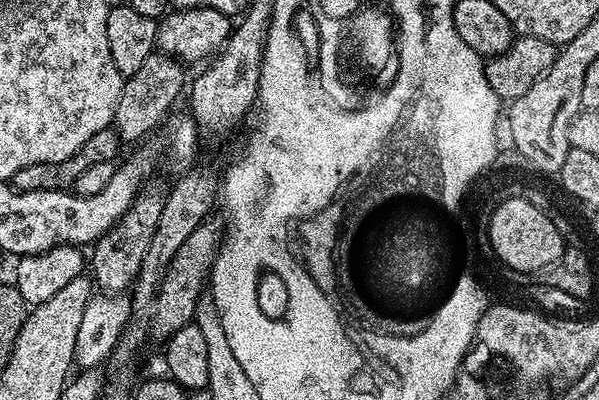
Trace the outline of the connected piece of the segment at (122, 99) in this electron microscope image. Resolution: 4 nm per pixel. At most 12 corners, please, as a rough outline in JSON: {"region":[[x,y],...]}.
{"region":[[157,50],[123,81],[114,117],[140,140],[185,91],[181,61]]}

